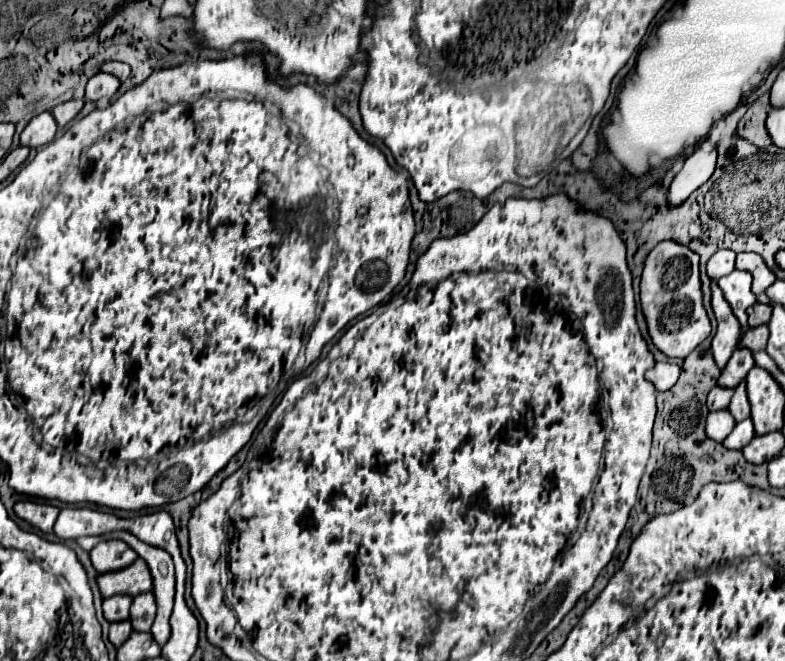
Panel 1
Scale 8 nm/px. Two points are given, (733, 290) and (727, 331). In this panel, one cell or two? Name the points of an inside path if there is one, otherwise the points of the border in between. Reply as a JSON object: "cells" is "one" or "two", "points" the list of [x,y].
{"cells":"two","points":[[717,282],[718,287],[722,290],[724,299],[730,303],[734,315],[743,327],[743,332]]}

